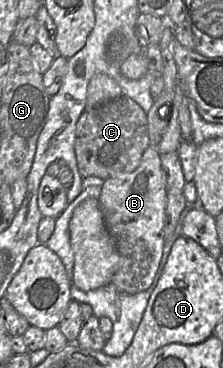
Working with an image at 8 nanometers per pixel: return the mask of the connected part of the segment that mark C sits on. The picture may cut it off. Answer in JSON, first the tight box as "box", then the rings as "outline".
{"box":[74,95,149,180],"outline":[[[125,95],[95,108],[86,107],[76,124],[74,149],[83,178],[93,176],[105,180],[131,173],[139,166],[149,146],[146,113]]]}

